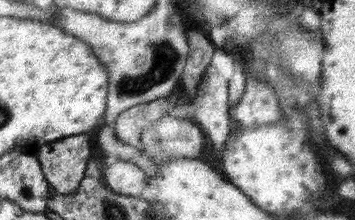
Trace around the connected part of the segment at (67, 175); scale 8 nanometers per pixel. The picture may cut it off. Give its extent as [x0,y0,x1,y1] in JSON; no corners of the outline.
[35,134,91,195]

